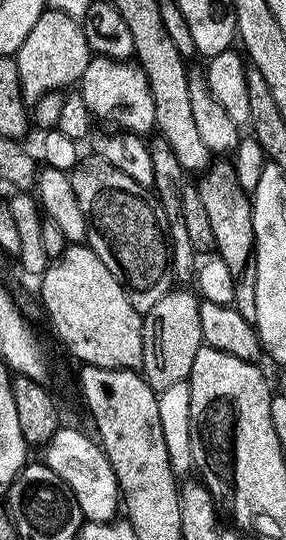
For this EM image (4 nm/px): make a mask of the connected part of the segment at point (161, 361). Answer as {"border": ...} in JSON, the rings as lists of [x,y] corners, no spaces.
{"border":[[[173,289],[154,309],[144,315],[144,366],[142,374],[157,393],[173,385],[187,383],[192,377],[194,360],[205,346],[202,337],[201,300],[188,289]]]}

